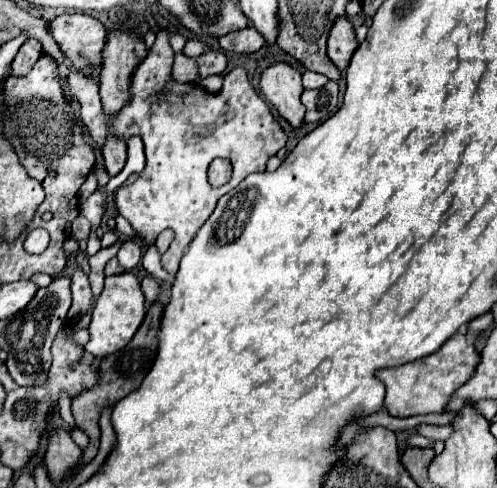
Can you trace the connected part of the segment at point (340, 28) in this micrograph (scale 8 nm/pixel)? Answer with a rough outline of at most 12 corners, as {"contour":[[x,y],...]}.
{"contour":[[339,18],[329,34],[327,54],[347,70],[359,42],[349,18]]}

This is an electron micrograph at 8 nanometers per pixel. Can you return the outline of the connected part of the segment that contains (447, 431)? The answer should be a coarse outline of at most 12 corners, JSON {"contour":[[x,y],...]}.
{"contour":[[422,424],[417,432],[429,439],[444,441],[453,432],[450,425]]}

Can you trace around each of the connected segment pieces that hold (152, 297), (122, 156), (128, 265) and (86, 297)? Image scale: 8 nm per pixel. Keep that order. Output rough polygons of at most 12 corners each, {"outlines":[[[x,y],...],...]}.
{"outlines":[[[152,277],[140,284],[148,306],[160,298],[161,289]],[[111,132],[103,144],[109,176],[127,162],[127,142]],[[123,240],[117,258],[125,270],[141,260],[137,240]],[[75,268],[68,321],[79,320],[89,308],[87,274]]]}

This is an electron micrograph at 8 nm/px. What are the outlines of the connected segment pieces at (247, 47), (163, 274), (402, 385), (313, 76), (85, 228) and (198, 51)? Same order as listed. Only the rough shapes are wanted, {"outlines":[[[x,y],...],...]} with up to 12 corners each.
{"outlines":[[[251,26],[219,38],[221,50],[253,54],[263,36]],[[156,245],[142,258],[144,269],[158,281],[174,281],[163,270]],[[463,332],[377,370],[391,416],[443,412],[481,356]],[[309,72],[303,74],[303,88],[315,90],[327,84],[323,74]],[[82,215],[73,221],[71,236],[80,241],[90,236],[90,222]],[[198,39],[187,41],[183,53],[197,57],[208,51]]]}

